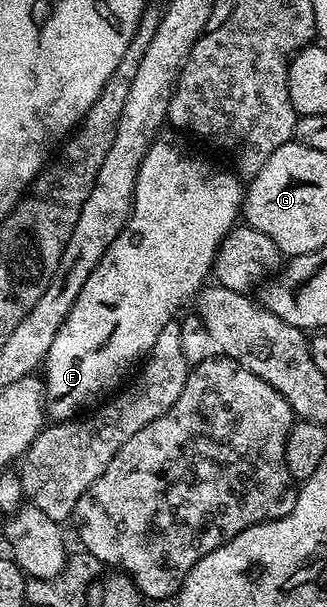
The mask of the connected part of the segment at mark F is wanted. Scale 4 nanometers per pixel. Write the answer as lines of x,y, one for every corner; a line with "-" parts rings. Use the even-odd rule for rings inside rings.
155,142
150,145
138,171
136,186
134,187
134,207
130,219
126,222
126,227
123,228
122,233
114,239
112,246
108,246
108,250
102,255
100,262
96,266
96,270
92,270
88,282
84,282
84,290
80,290
80,294
76,298
76,302
72,306
68,318
64,318
60,330
56,330
56,338
52,338
52,344
48,346
48,352
44,361
44,372
46,368
46,376
44,375
44,412
51,421
65,422
75,419
75,417
81,413
78,411
80,411
89,400
99,399
98,401
101,401
107,394
113,393
115,389
119,387
118,379
120,379
134,363
137,365
140,358
150,353
152,346
156,342
156,338
160,338
160,330
164,330
164,326
175,319
174,311
176,311
181,304
188,303
189,300
191,303
191,301
197,297
198,293
202,291
207,281
211,279
214,255
218,252
222,241
226,239
226,236
233,231
239,223
243,195
243,181
239,179
233,171
227,170
227,172
225,172
224,169
217,168
216,165
209,164
206,160
197,160
194,156
185,156
174,144

